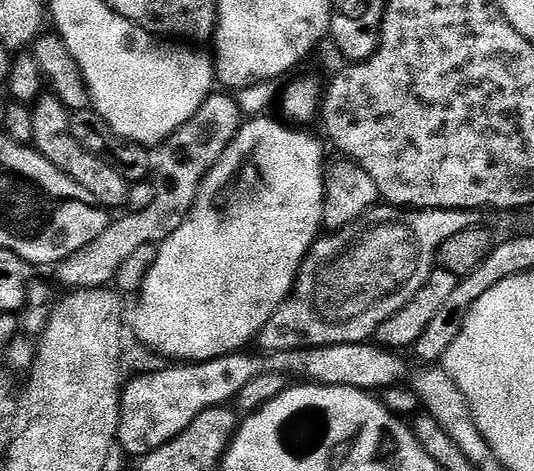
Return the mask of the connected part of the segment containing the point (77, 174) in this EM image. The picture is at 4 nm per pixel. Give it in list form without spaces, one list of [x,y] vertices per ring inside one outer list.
[[[51,93],[41,95],[32,107],[32,116],[34,117],[34,137],[31,146],[40,151],[42,157],[46,157],[46,161],[50,161],[58,169],[62,169],[62,173],[66,173],[74,181],[78,181],[78,185],[82,185],[82,189],[86,189],[86,193],[90,193],[90,197],[97,199],[101,207],[105,209],[123,208],[127,204],[130,186],[128,180],[121,177],[114,169],[110,169],[110,165],[106,165],[106,161],[94,157],[86,149],[82,149],[82,145],[78,145],[78,141],[74,141],[71,114],[62,105],[62,101],[57,95]]]

